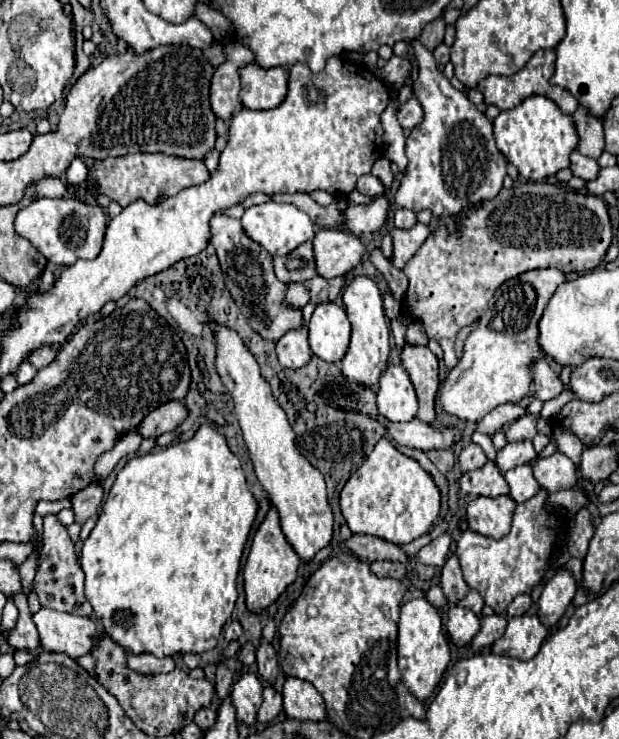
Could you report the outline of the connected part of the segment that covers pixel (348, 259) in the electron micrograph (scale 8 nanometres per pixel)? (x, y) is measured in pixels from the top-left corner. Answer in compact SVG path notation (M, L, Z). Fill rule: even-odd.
M322 229L314 237L316 271L324 279L350 273L360 263L362 255L364 245L352 233Z

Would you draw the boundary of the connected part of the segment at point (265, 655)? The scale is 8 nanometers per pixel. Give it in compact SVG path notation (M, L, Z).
M260 641L260 647L256 649L256 663L258 663L258 673L264 681L274 685L276 675L278 675L278 661L276 661L276 651L272 645Z

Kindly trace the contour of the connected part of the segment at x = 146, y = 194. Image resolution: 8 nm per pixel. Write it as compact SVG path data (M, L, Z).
M130 153L124 157L108 157L92 163L86 183L96 185L98 189L92 193L98 197L100 193L110 197L112 201L118 201L122 207L130 205L132 201L148 201L150 205L160 203L164 197L172 197L180 193L180 189L188 189L192 185L200 185L208 181L210 173L202 161L192 159L180 159L164 153Z

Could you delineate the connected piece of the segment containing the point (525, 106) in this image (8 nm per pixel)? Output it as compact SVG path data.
M532 95L518 107L502 111L494 119L494 139L504 157L518 167L524 179L530 181L542 181L556 175L560 169L570 167L570 153L578 147L578 133L572 115L562 113L560 107L544 95Z

